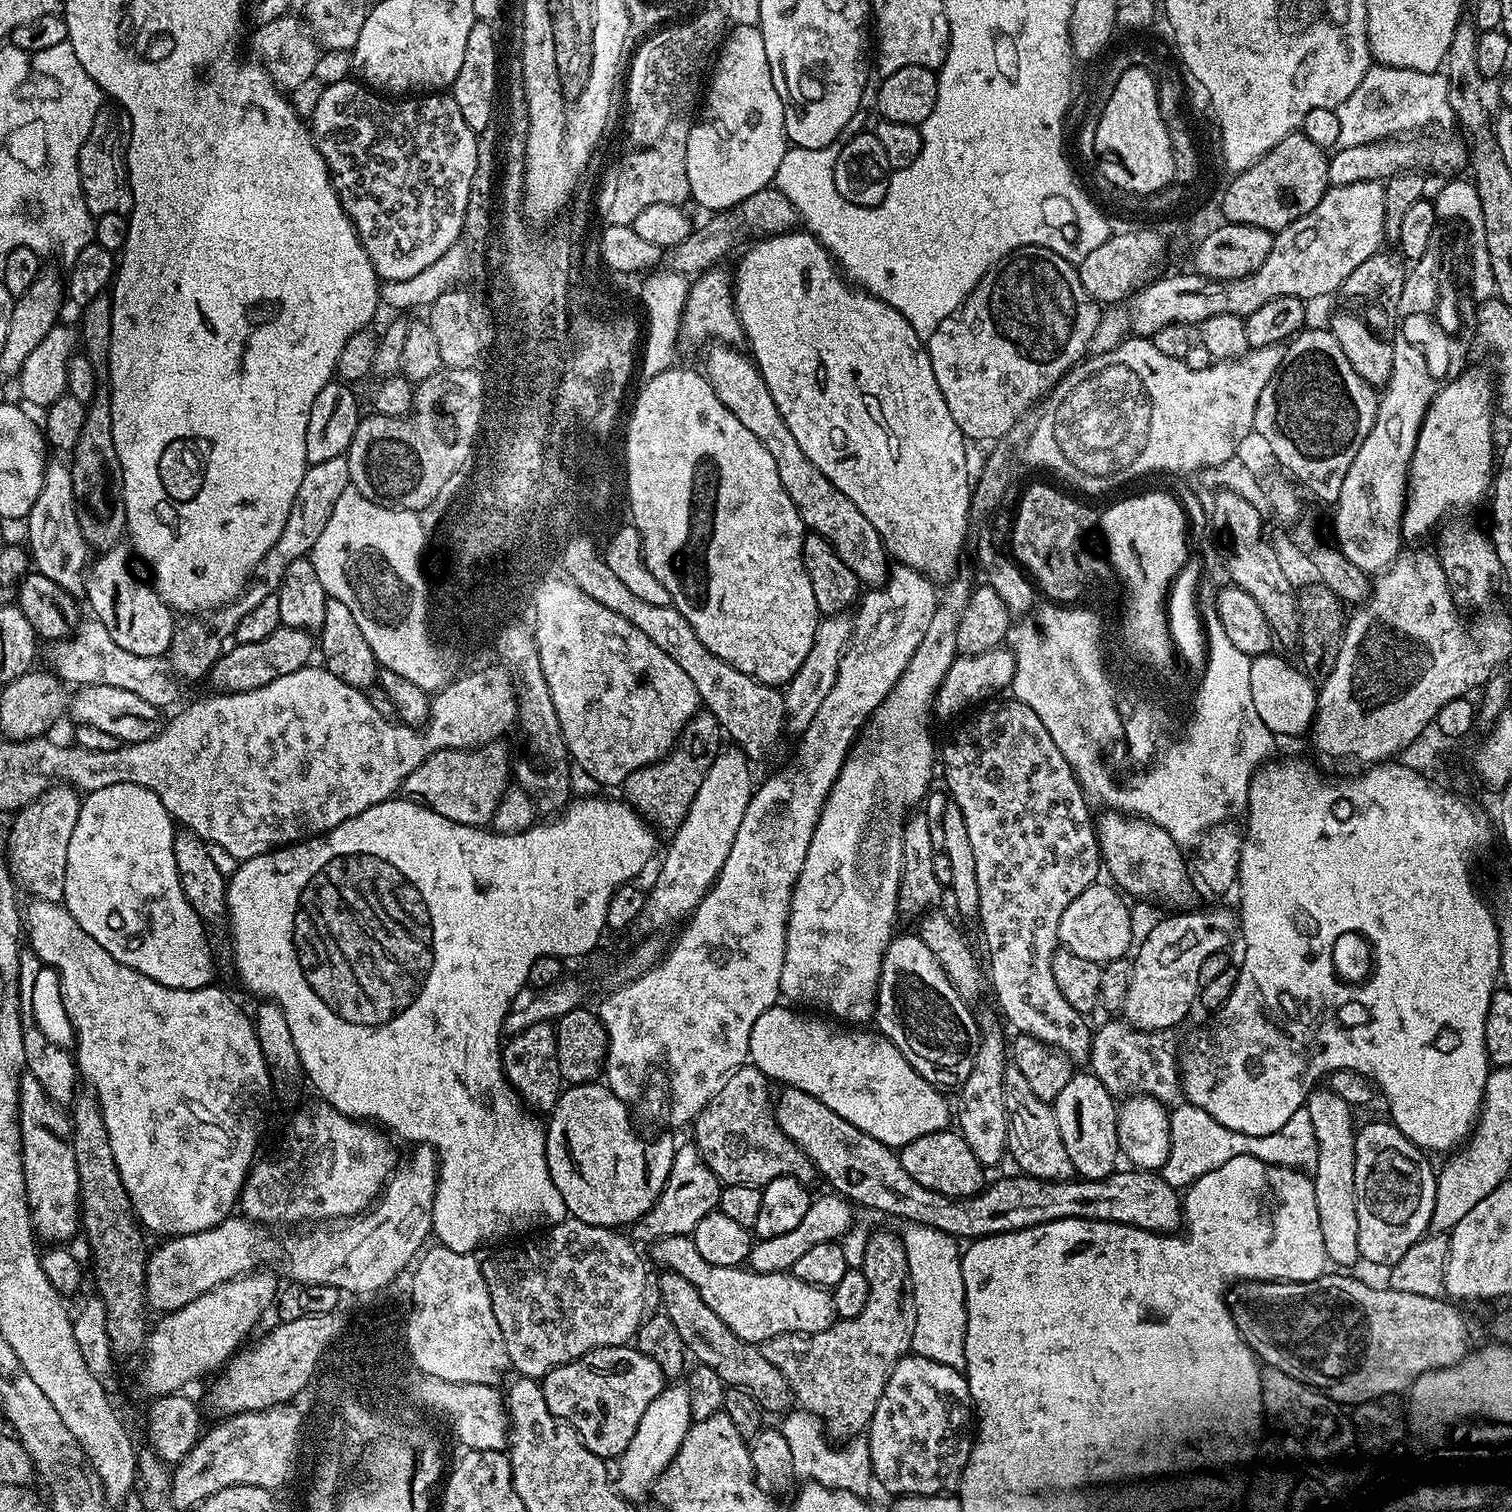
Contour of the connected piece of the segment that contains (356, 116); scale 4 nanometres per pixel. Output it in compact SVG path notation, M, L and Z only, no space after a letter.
M347 78L324 87L322 98L318 98L318 106L310 117L310 131L316 141L318 150L332 175L332 184L336 188L338 198L344 207L344 213L352 219L356 232L360 235L360 245L366 250L370 262L374 266L377 277L381 281L393 280L402 282L402 278L414 278L414 274L422 274L426 266L438 262L446 250L457 247L463 235L463 219L466 218L467 200L470 198L470 184L473 181L474 170L478 166L477 132L466 126L466 118L462 118L462 110L458 110L458 102L454 102L451 94L416 94L411 98L389 98L384 94L377 94L373 89Z

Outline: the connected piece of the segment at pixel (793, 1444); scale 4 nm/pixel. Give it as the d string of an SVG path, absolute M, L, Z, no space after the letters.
M792 1410L783 1417L783 1420L784 1424L781 1423L779 1429L790 1446L790 1454L794 1454L794 1470L797 1477L815 1484L853 1490L864 1490L860 1488L866 1487L868 1483L870 1485L873 1483L872 1455L868 1450L867 1439L852 1440L853 1438L848 1438L841 1443L845 1443L841 1448L835 1448L827 1440L829 1437L822 1427L821 1420L813 1412Z

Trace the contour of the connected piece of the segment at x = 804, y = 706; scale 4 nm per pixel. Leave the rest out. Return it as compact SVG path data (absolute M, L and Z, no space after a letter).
M843 613L823 617L815 628L814 643L810 646L810 651L806 654L806 659L800 665L798 673L788 682L783 693L785 729L788 734L799 736L814 720L814 715L818 712L819 706L822 706L823 699L830 694L830 689L834 686L838 662L841 660L841 654L851 633L851 617Z

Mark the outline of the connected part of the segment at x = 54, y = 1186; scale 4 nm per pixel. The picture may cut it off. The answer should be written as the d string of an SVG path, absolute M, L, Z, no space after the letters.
M21 1075L18 1086L20 1103L20 1137L22 1162L26 1178L26 1194L32 1210L32 1230L41 1241L68 1242L82 1224L80 1210L80 1179L74 1166L72 1121L69 1113L55 1104L42 1090L38 1078Z

